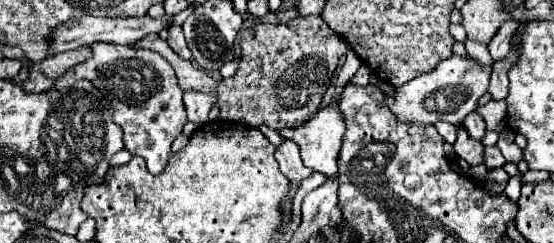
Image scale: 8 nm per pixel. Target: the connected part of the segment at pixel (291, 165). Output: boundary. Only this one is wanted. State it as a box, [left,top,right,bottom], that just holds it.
[275,140,311,184]

